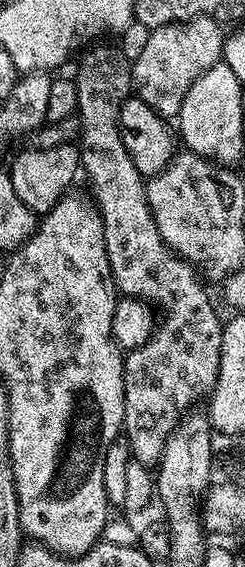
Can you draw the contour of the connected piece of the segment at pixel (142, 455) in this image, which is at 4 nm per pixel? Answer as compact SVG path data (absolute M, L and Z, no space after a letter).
M93 48L81 53L83 56L78 64L78 76L73 77L78 95L76 115L81 125L80 168L84 176L90 179L89 195L102 214L110 277L114 279L115 289L122 296L145 300L158 310L163 308L160 323L151 334L150 341L144 346L127 351L124 356L124 439L130 446L133 459L147 466L154 466L161 460L172 430L193 405L190 403L201 396L203 399L214 387L220 370L220 342L224 320L223 317L218 317L217 310L210 305L210 296L202 289L203 281L199 273L181 256L175 256L174 251L160 238L160 230L156 230L152 210L146 201L146 180L136 170L122 141L118 115L122 103L132 92L131 61L128 56L126 60L125 54L114 48Z

